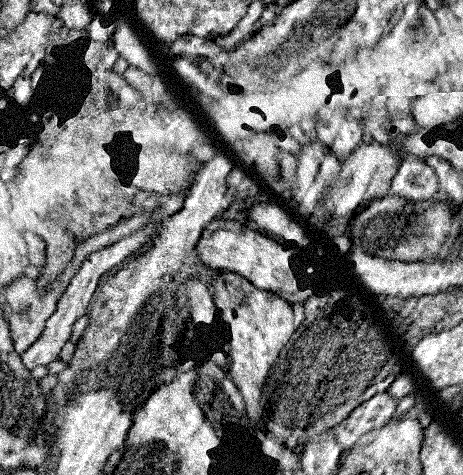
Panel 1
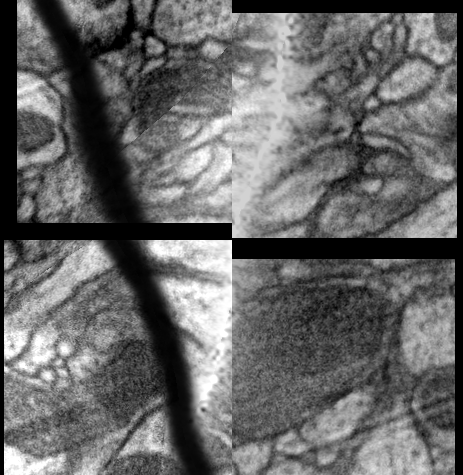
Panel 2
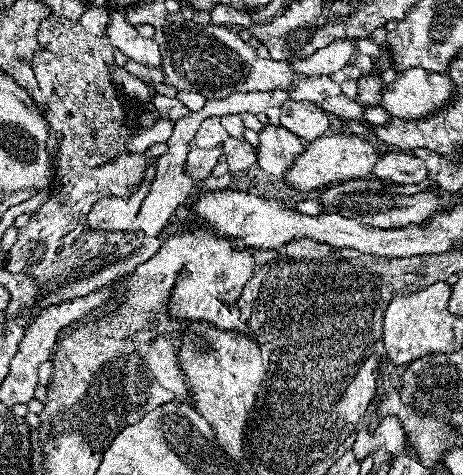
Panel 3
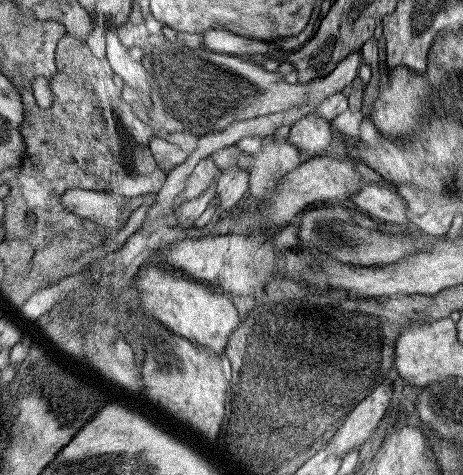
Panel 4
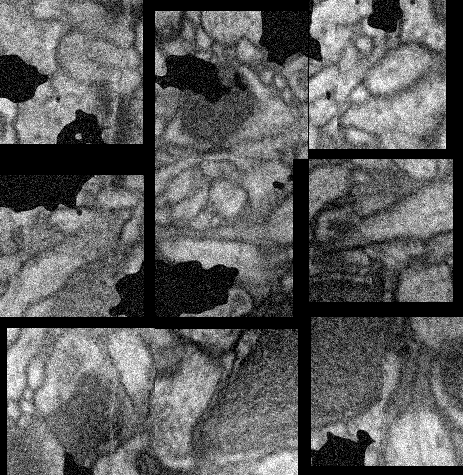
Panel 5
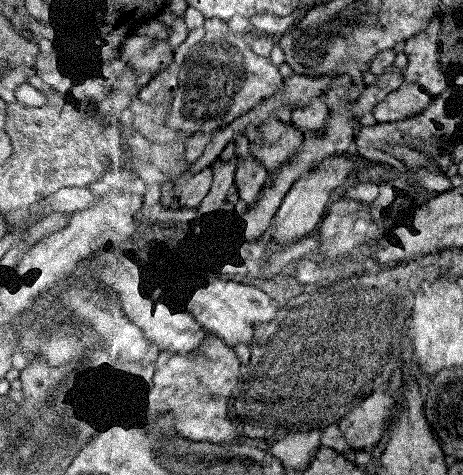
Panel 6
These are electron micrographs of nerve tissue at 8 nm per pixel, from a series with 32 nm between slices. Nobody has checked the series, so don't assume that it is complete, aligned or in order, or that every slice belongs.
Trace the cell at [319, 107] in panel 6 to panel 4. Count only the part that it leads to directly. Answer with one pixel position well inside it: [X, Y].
[312, 134]

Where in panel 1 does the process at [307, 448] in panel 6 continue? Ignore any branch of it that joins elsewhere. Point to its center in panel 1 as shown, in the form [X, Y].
[320, 460]

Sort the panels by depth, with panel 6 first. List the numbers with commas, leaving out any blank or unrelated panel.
6, 2, 5, 4, 3, 1

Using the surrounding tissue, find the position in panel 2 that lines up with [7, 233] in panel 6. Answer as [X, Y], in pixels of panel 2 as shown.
[19, 260]

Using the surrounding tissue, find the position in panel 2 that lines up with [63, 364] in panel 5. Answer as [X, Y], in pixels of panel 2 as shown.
[99, 337]

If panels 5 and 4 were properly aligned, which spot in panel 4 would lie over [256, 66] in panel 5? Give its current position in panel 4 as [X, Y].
[251, 57]

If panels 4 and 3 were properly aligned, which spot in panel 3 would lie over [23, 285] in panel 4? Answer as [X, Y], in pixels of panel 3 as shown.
[31, 306]

